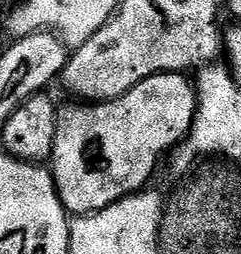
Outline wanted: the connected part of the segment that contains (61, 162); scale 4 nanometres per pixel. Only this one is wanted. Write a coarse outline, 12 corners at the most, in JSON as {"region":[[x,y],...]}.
{"region":[[156,73],[56,115],[50,172],[72,215],[153,180],[196,92]]}

